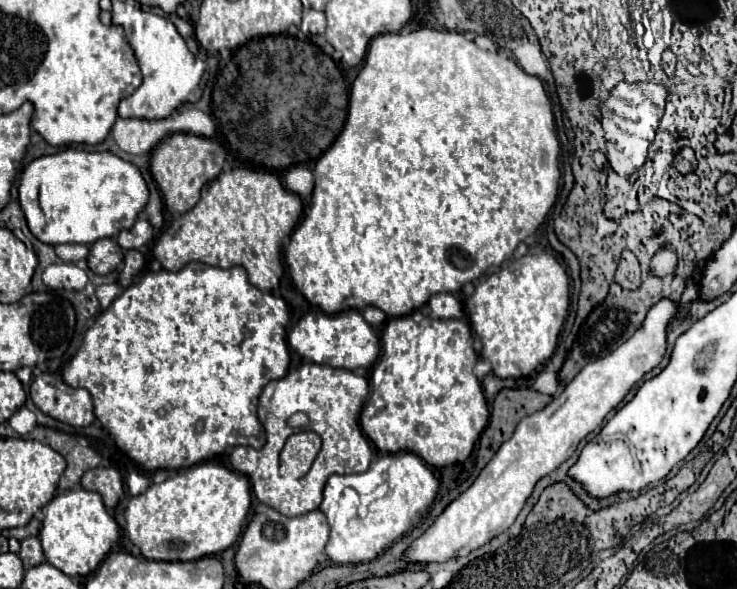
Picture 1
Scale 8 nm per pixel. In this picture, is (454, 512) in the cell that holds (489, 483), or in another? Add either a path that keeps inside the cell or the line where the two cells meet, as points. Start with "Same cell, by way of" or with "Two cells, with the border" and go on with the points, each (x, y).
Same cell, by way of (468, 499)

